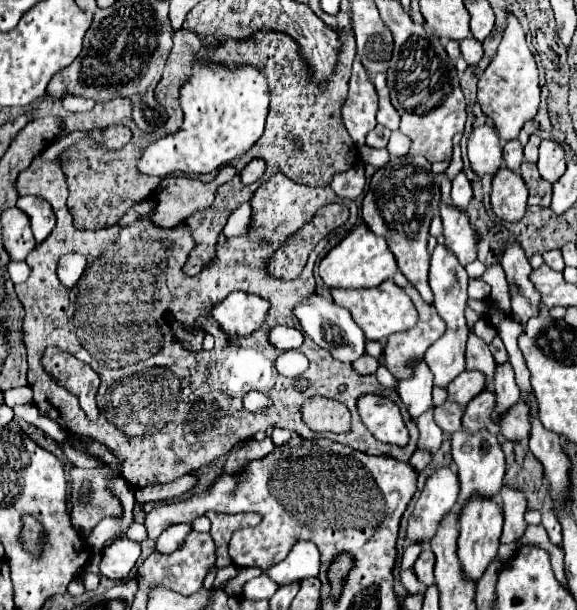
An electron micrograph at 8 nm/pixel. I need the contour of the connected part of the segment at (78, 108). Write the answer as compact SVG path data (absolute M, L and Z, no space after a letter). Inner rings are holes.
M66 94L64 100L62 100L62 106L64 106L68 112L88 112L88 110L92 110L94 100L90 100L90 98L82 98L82 96Z

